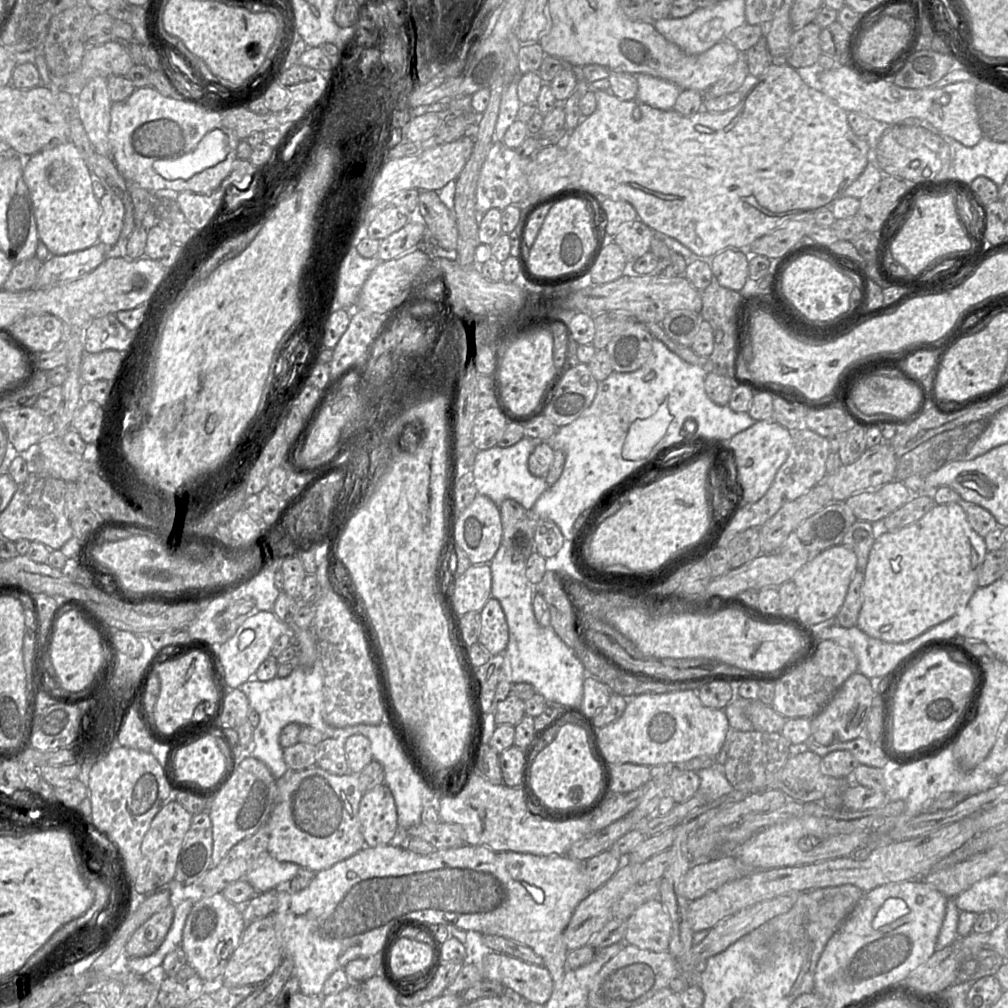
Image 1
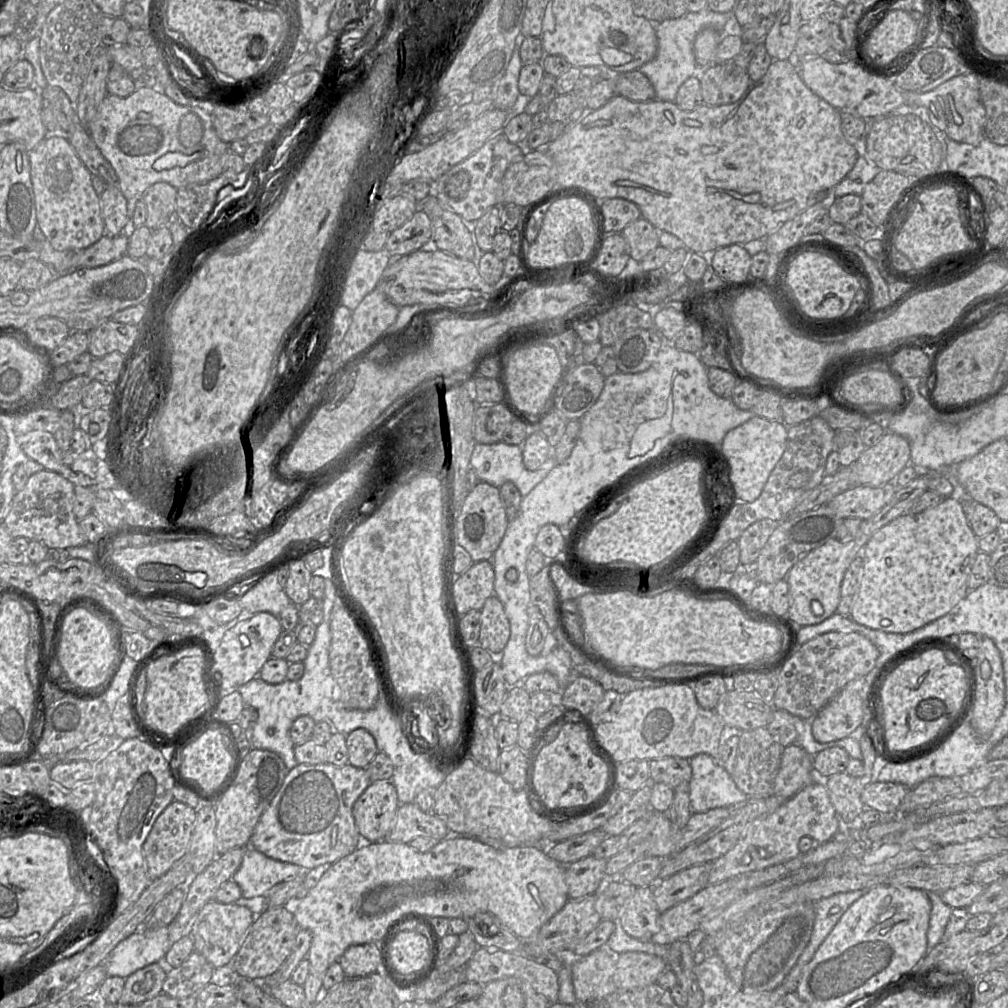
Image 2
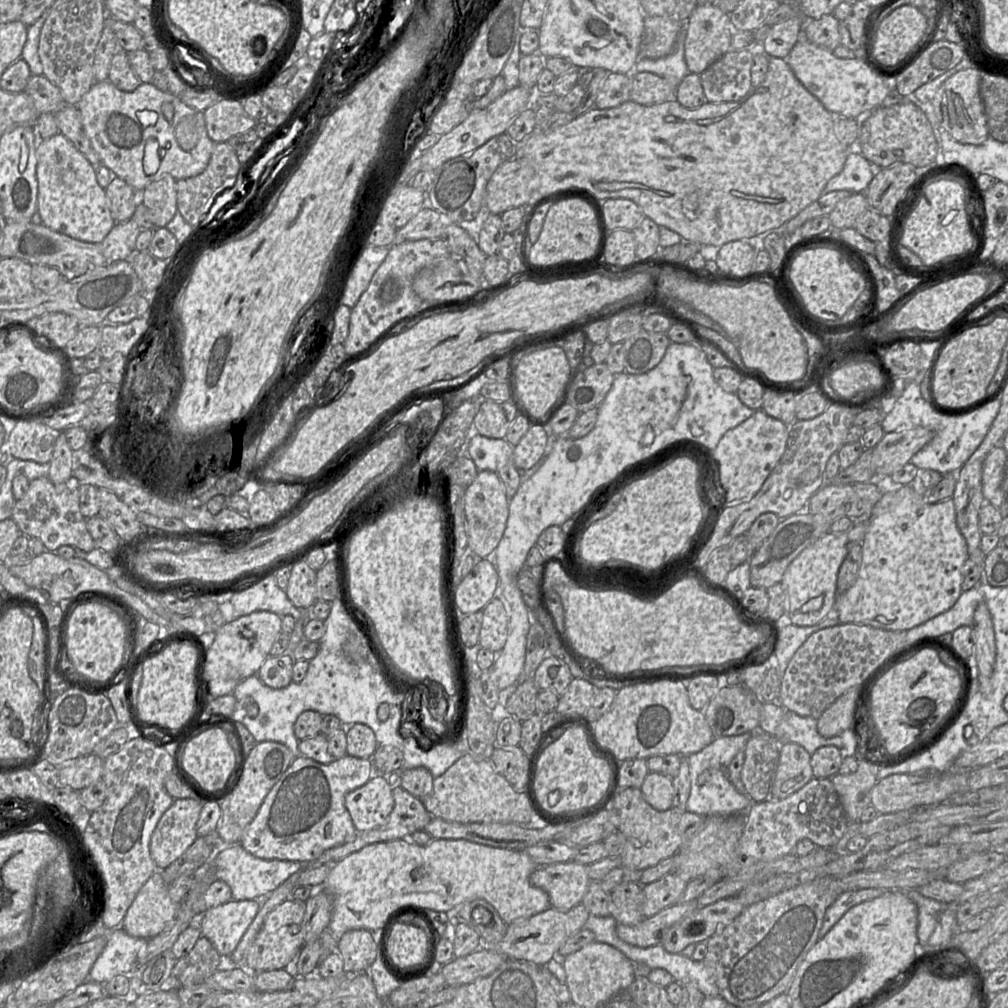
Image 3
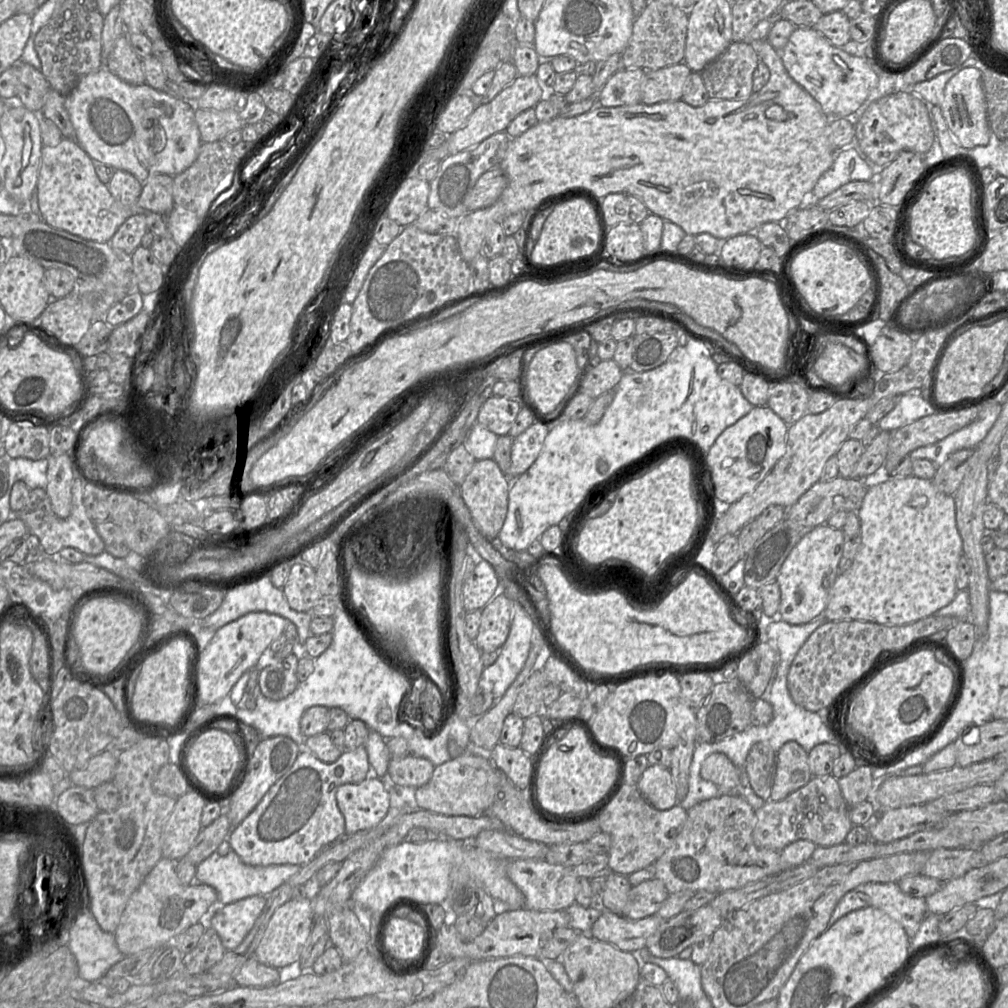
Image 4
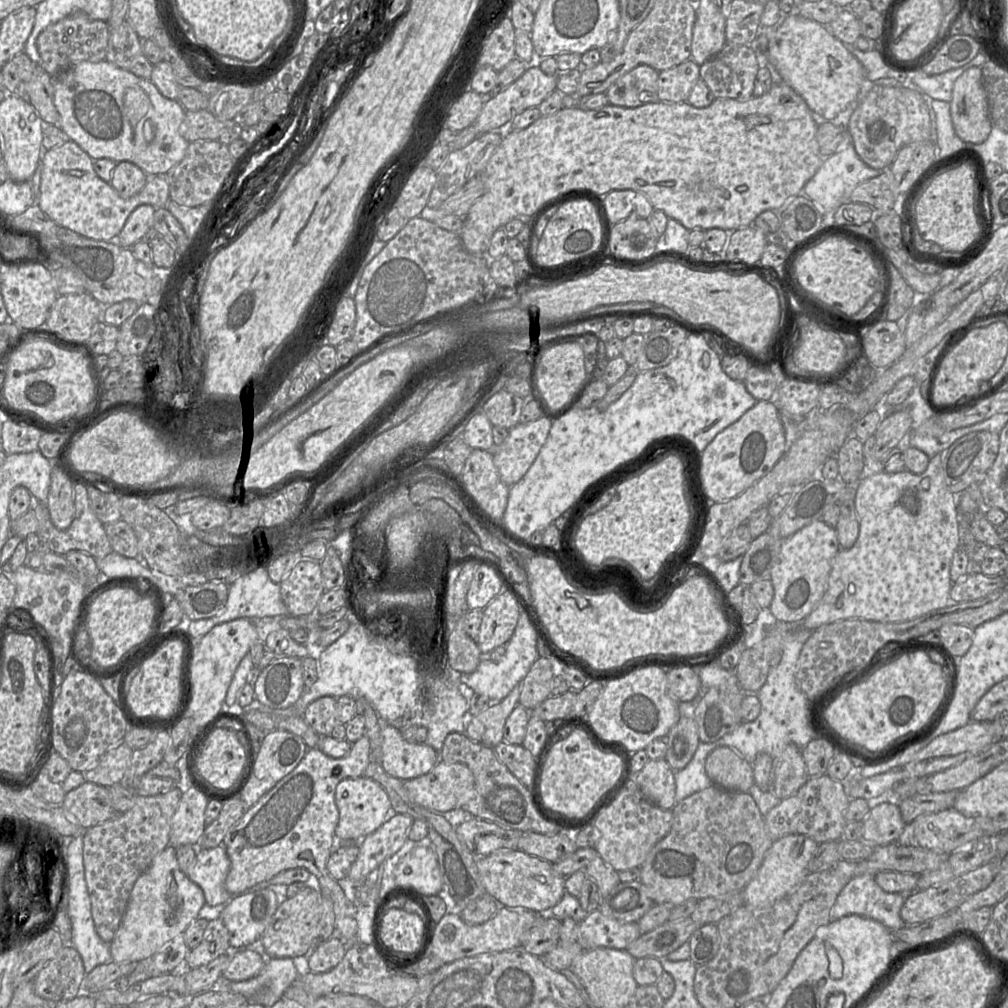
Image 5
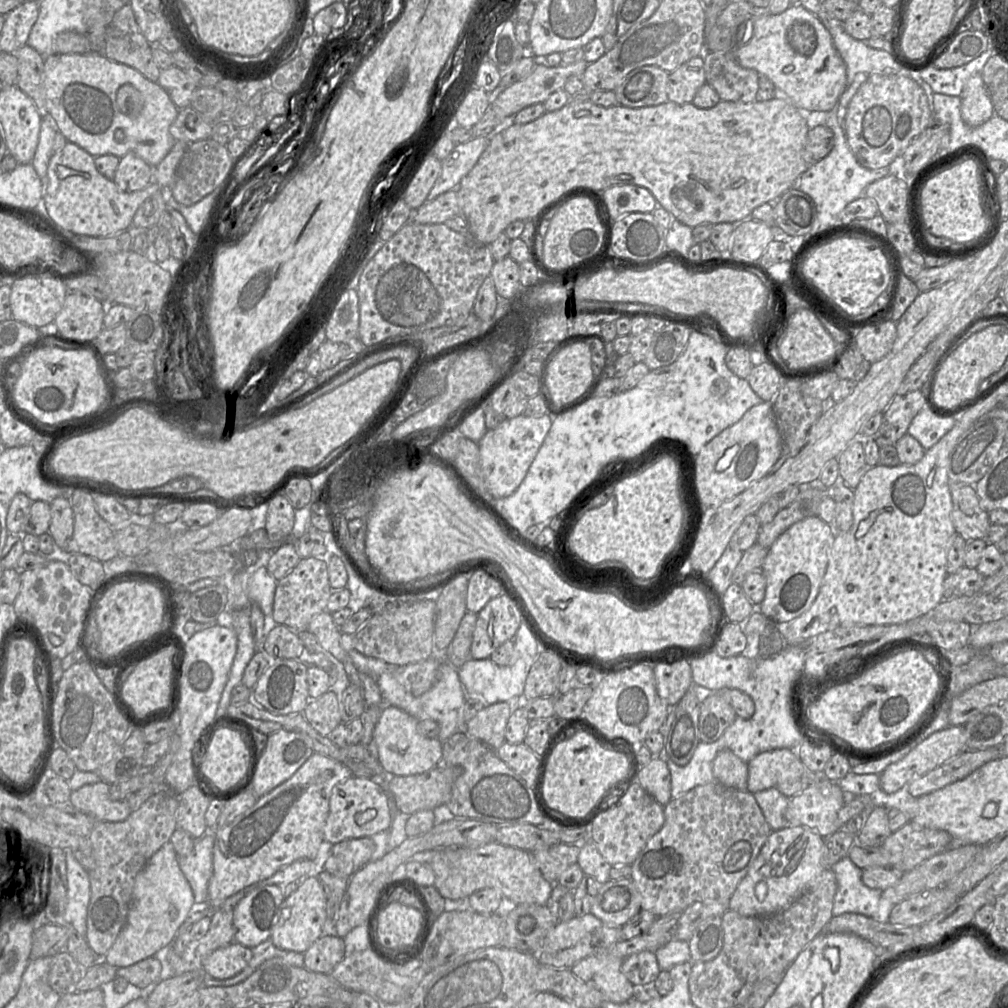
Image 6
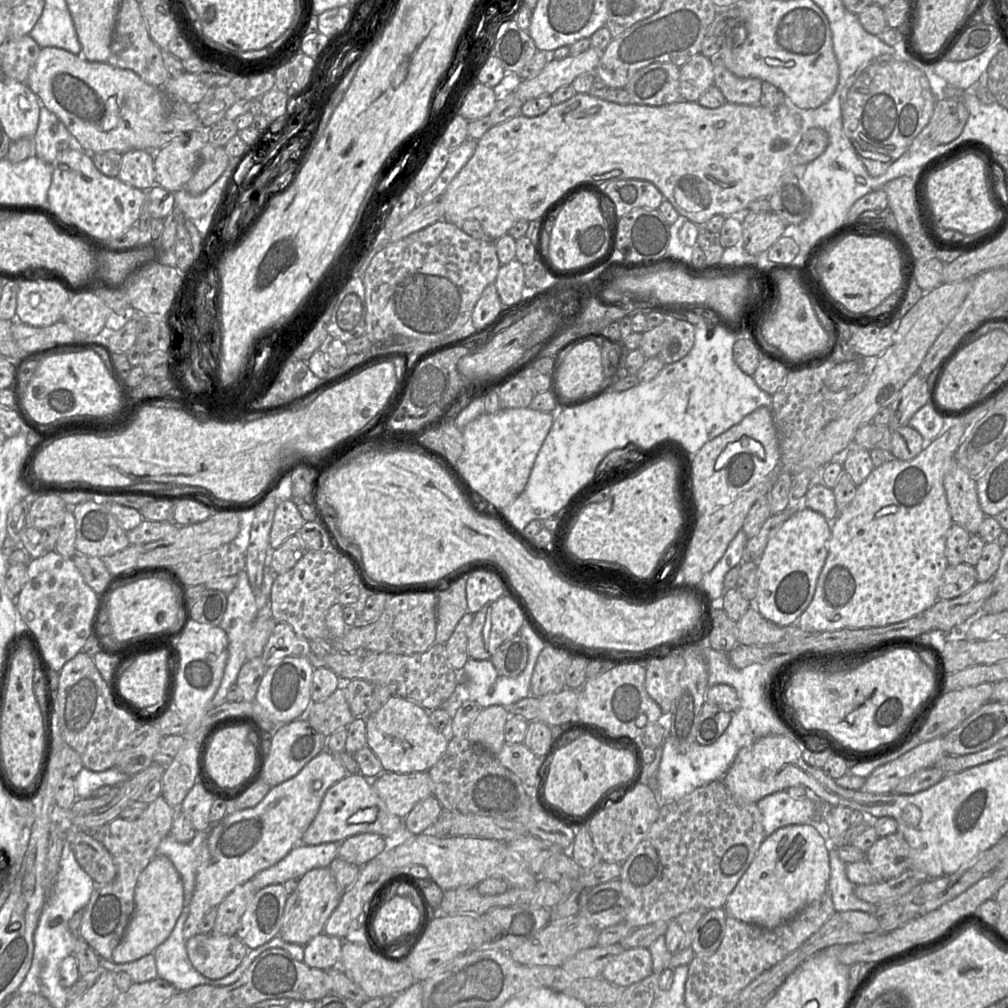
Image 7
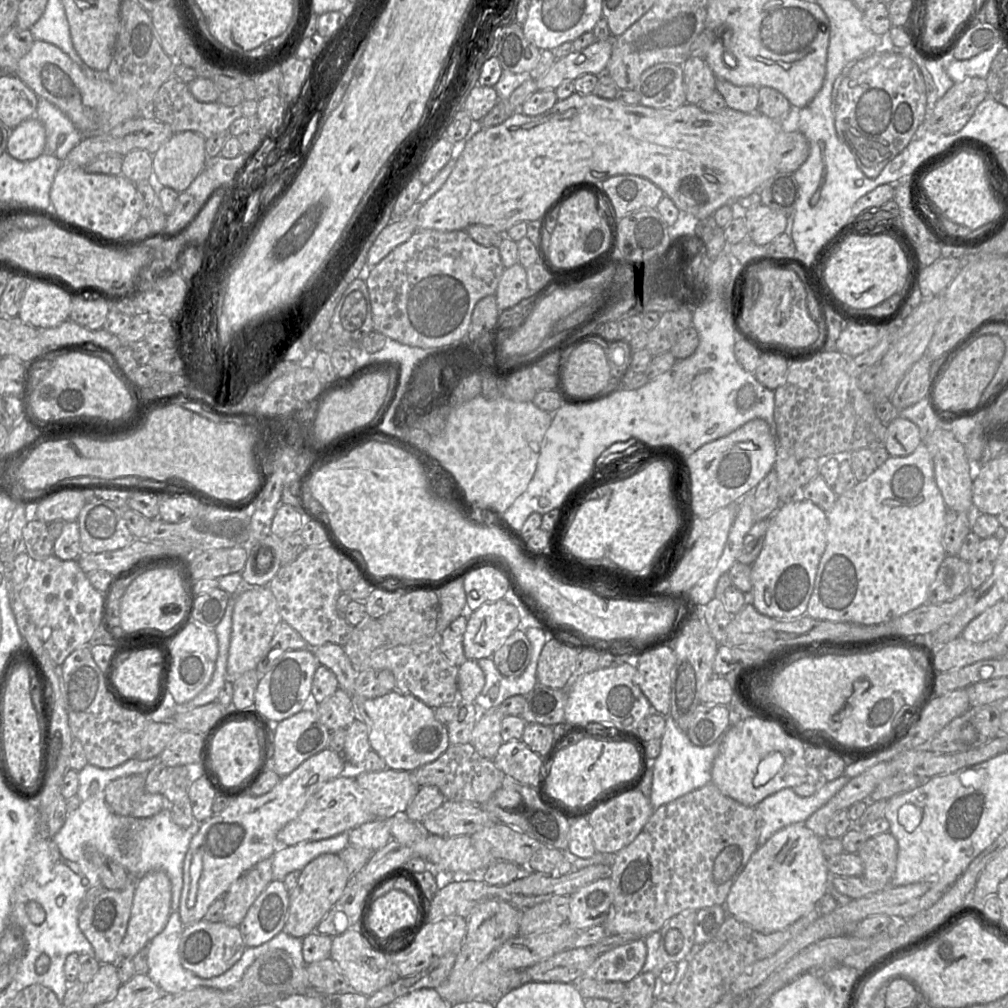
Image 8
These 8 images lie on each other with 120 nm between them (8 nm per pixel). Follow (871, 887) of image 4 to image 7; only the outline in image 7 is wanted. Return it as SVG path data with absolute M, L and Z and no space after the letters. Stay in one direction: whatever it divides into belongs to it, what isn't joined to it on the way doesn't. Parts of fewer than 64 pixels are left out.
M830 846L829 860L828 892L831 894L835 911L862 911L876 914L876 905L865 902L854 894L855 885L849 881L846 875L847 864L839 858L836 847Z

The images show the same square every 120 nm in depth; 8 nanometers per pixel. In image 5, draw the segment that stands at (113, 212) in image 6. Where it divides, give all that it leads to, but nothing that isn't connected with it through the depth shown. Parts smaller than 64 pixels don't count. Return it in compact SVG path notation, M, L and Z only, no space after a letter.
M66 139L64 144L56 146L42 154L43 170L41 174L38 205L41 210L59 225L82 236L100 241L116 241L130 214L140 205L152 205L155 209L165 208L170 200L169 184L165 176L148 176L144 188L128 199L120 197L110 183L103 181L93 168L93 159L74 141Z

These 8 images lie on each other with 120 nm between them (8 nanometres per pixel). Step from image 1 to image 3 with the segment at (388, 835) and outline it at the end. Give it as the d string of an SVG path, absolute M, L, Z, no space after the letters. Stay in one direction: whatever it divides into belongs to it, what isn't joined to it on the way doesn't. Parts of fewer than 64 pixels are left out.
M374 775L364 785L345 795L345 806L358 832L384 825L394 807L388 777Z

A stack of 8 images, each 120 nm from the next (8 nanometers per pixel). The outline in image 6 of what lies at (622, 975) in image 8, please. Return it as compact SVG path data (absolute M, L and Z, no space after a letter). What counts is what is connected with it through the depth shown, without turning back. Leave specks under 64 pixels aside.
M642 951L623 959L621 971L636 987L651 987L661 969L654 952Z

